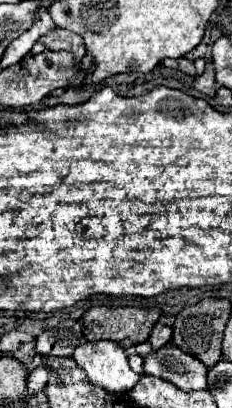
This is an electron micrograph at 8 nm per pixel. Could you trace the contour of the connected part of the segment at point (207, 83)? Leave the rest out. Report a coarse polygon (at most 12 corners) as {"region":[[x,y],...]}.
{"region":[[206,65],[196,77],[194,87],[204,95],[214,97],[216,81],[214,67]]}

